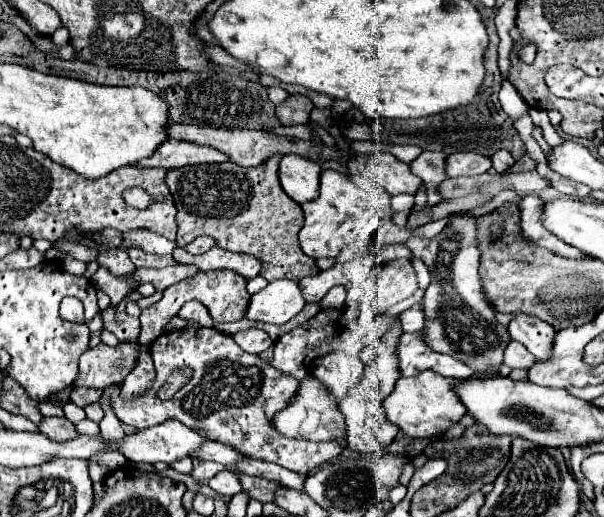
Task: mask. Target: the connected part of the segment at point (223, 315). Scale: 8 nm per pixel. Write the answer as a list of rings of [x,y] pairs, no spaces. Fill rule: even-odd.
[[[212,270],[212,272],[198,272],[194,278],[186,278],[178,284],[174,284],[174,288],[166,288],[166,292],[163,293],[163,297],[157,303],[153,304],[148,308],[144,308],[142,312],[142,318],[144,318],[144,324],[142,330],[140,330],[140,342],[142,346],[146,344],[152,344],[160,334],[162,334],[162,328],[166,326],[166,322],[178,314],[180,306],[188,300],[198,300],[202,302],[212,320],[214,322],[236,322],[240,318],[244,318],[246,314],[246,308],[248,308],[248,290],[246,290],[246,280],[232,272],[232,270]]]

